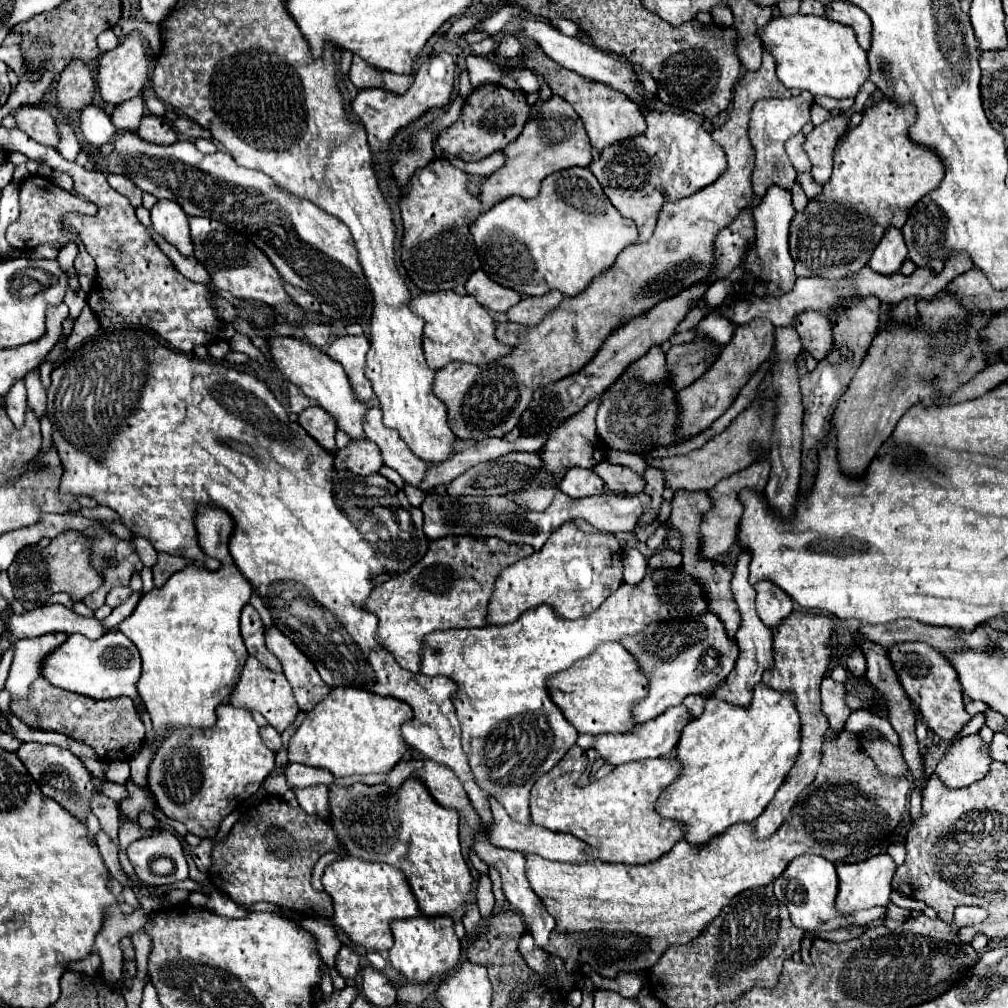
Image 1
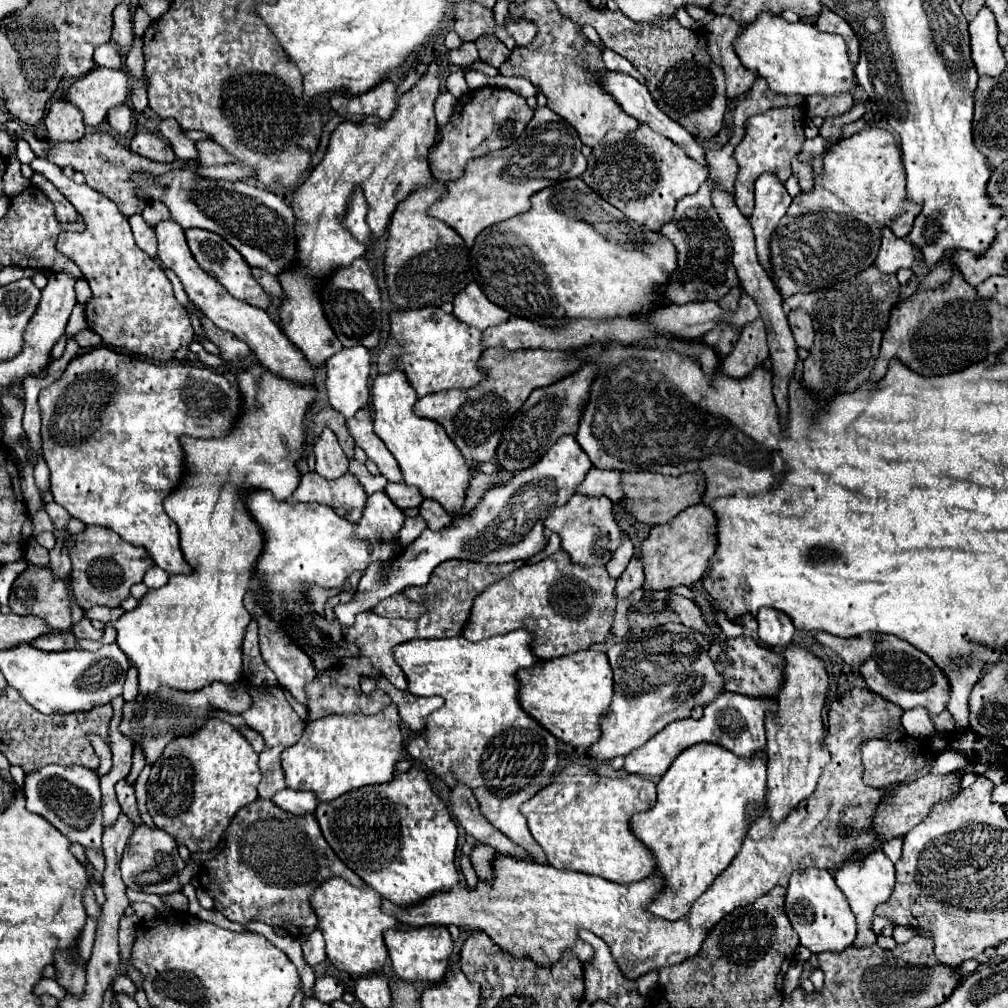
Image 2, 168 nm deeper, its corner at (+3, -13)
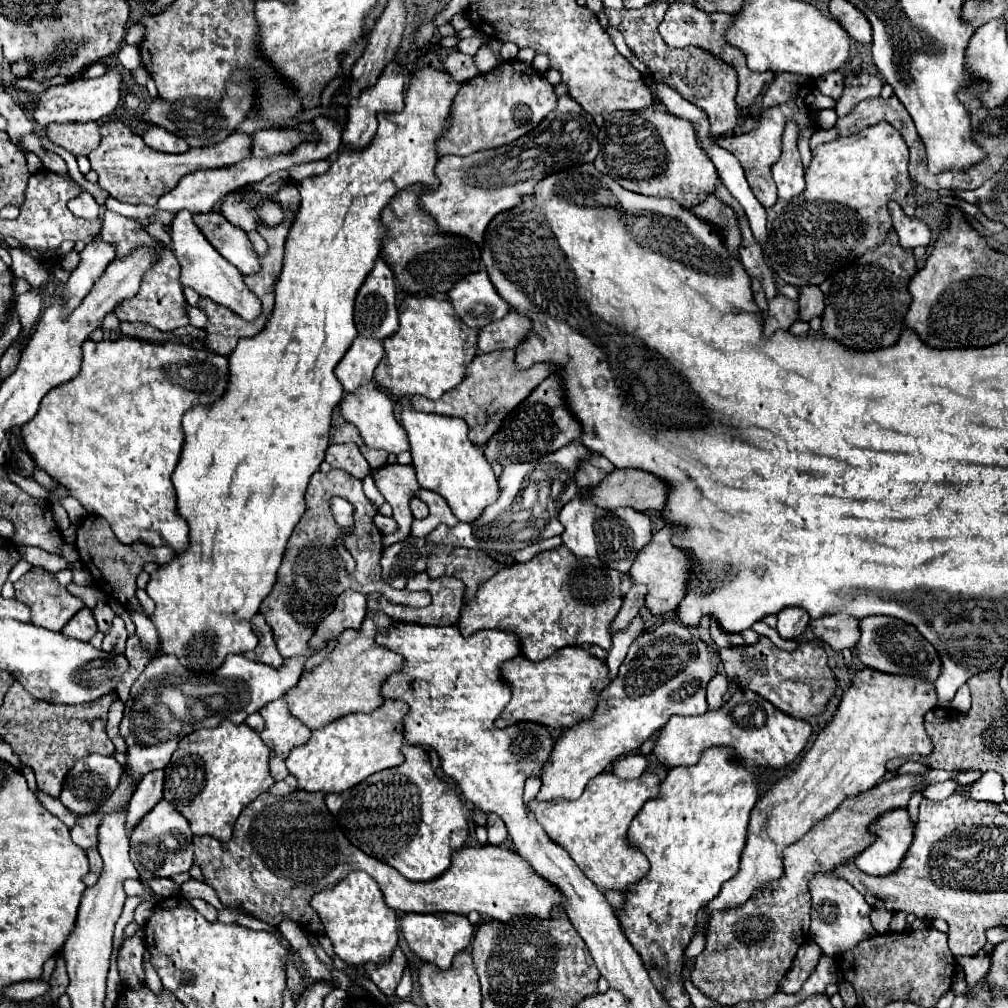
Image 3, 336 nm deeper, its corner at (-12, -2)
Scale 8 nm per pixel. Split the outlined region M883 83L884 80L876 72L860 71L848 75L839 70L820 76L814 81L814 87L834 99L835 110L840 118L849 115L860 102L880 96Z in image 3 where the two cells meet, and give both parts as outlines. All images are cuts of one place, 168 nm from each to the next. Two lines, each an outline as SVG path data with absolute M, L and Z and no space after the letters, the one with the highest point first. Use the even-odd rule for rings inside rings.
M833 71L822 75L819 79L815 80L814 87L816 87L823 95L831 97L834 99L834 102L837 102L843 93L844 77L844 71Z
M876 72L845 73L843 93L835 105L838 118L849 115L860 102L880 96L883 83L884 80Z

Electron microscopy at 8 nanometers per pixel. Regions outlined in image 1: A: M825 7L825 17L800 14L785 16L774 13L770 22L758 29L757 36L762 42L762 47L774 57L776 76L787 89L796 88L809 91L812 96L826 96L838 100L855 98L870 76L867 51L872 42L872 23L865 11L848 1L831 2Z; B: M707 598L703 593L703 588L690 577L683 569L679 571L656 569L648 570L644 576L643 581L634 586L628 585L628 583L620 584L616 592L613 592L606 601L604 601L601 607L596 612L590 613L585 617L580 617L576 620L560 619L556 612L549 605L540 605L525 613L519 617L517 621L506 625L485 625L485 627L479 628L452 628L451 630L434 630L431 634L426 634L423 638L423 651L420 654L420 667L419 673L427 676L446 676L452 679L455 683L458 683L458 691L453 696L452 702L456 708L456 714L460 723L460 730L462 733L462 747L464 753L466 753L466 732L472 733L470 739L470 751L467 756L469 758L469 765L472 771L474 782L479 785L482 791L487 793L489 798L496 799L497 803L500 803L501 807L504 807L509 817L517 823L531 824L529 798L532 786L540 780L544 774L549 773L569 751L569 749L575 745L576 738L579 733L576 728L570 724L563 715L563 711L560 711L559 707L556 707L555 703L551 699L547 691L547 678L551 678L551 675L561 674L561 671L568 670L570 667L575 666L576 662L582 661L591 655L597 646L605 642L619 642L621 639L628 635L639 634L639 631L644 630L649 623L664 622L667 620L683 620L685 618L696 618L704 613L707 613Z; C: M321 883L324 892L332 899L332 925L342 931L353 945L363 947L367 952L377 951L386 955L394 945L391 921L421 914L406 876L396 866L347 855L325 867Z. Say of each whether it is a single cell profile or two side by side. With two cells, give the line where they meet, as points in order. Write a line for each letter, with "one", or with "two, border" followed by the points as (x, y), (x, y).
A: two, border (824, 17), (847, 24), (853, 30), (857, 44), (866, 52)
B: one
C: one

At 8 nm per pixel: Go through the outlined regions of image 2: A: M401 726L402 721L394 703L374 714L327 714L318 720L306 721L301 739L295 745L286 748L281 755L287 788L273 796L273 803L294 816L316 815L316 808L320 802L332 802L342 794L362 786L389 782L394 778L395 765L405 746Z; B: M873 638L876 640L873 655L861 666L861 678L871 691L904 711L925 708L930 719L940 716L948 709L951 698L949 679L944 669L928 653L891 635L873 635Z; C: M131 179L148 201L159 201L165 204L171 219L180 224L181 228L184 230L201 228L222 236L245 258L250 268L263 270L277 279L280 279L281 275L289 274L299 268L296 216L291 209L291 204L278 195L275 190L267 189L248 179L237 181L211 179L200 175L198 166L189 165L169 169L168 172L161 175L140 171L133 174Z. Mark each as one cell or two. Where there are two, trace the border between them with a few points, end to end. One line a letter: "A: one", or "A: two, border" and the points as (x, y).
A: two, border (287, 788), (309, 790), (320, 801)
B: one
C: one

